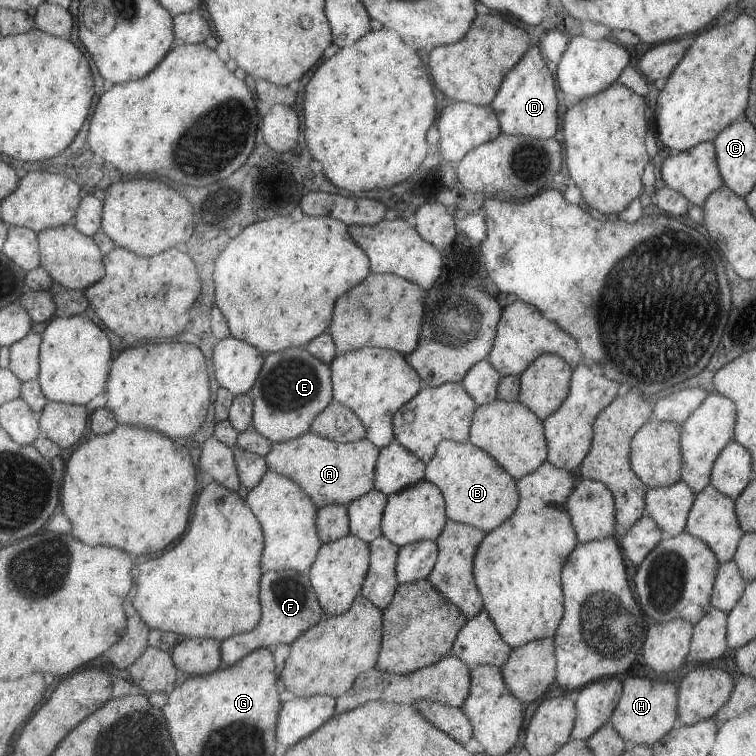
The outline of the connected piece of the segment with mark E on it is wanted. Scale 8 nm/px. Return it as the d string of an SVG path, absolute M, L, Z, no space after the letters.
M305 347L266 354L262 374L250 394L254 398L252 428L273 444L294 440L310 433L315 418L334 402L331 365L316 358Z

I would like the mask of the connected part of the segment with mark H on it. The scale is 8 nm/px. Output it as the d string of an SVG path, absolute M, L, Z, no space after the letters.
M622 676L621 680L622 694L608 723L628 746L645 744L652 747L678 725L677 688L671 682L657 682L644 677Z

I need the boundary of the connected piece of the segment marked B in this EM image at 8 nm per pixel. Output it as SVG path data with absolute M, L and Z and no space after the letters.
M448 439L440 441L437 452L427 464L424 480L434 483L438 490L442 492L446 519L477 528L483 533L489 533L491 530L498 528L507 518L513 515L518 504L516 481L489 454L469 442L457 443Z

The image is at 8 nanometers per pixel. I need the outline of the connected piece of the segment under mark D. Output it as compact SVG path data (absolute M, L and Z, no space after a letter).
M530 46L515 66L503 76L503 82L490 104L497 116L501 133L539 140L553 138L557 130L555 91L555 80L547 69L546 60L539 48Z

